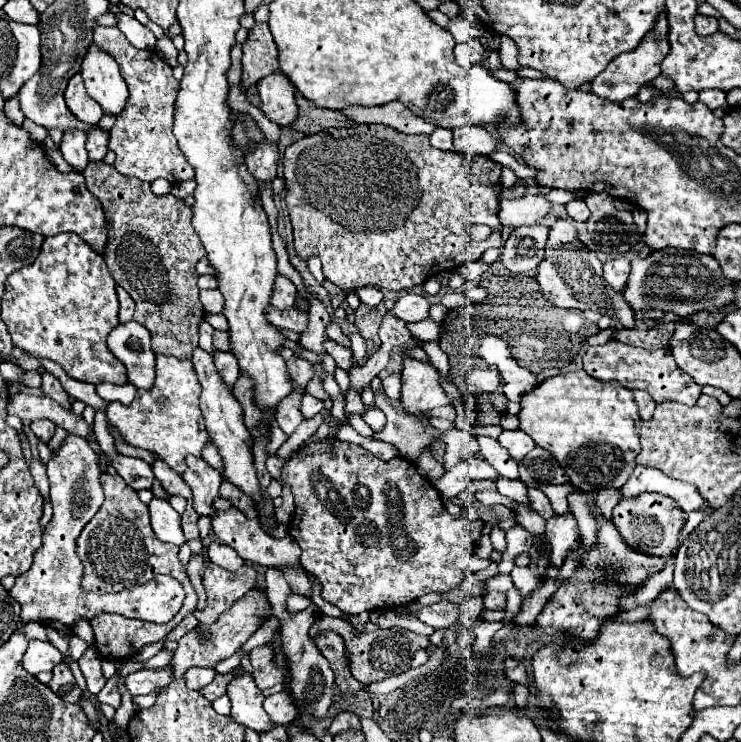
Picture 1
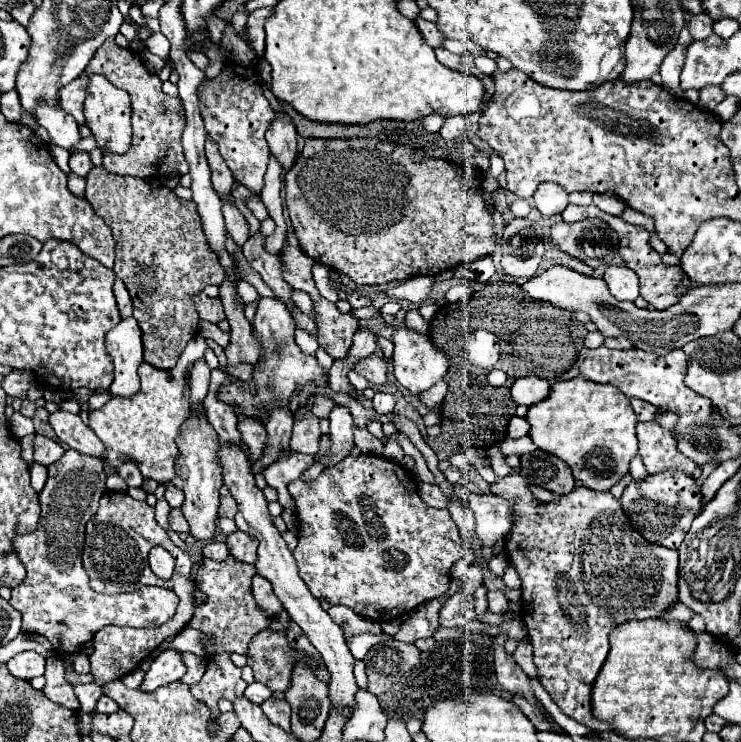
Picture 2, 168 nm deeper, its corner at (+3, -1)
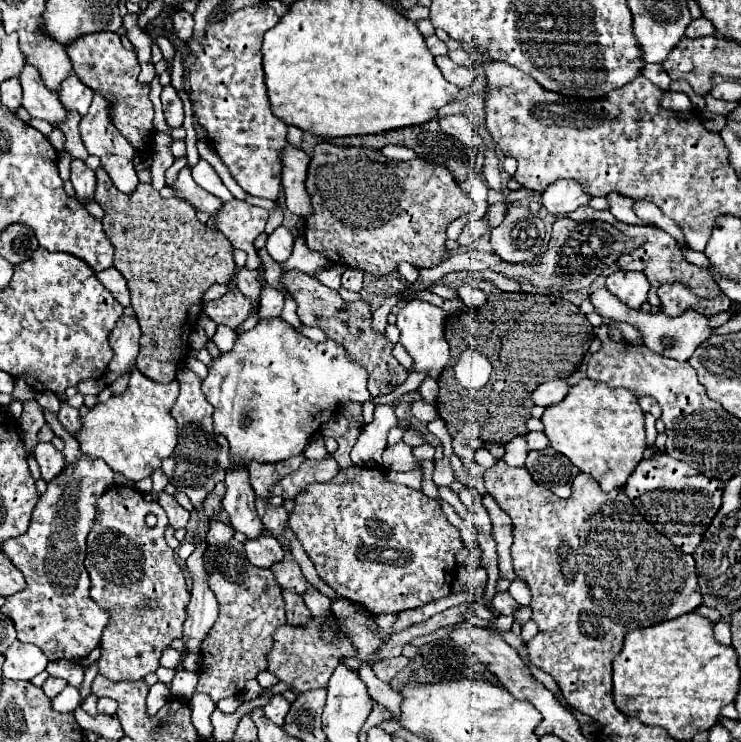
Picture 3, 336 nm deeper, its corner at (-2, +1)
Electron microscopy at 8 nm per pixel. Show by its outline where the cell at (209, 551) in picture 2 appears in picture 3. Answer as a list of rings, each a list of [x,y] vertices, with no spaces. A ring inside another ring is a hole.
[[[212,520],[208,524],[208,530],[206,530],[206,540],[210,544],[224,544],[228,540],[232,540],[234,536],[234,528],[222,520]]]

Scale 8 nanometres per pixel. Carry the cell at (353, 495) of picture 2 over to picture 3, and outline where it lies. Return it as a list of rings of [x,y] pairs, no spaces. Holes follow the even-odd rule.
[[[352,466],[352,468],[344,470],[344,472],[340,472],[338,476],[334,476],[332,482],[326,482],[326,484],[310,484],[302,494],[298,494],[298,498],[294,502],[294,510],[288,516],[288,526],[298,536],[302,548],[306,550],[306,554],[310,556],[310,560],[314,562],[316,572],[320,574],[320,578],[328,586],[332,586],[338,596],[348,598],[350,602],[356,602],[356,604],[364,606],[372,616],[378,616],[378,614],[398,614],[398,612],[412,610],[412,608],[418,608],[418,606],[424,606],[428,602],[434,602],[438,598],[448,596],[450,594],[450,586],[452,586],[452,582],[456,578],[456,558],[454,558],[454,554],[464,546],[460,530],[454,528],[446,520],[446,516],[444,516],[438,500],[428,498],[422,490],[414,490],[414,488],[408,488],[408,486],[386,482],[382,468],[360,468],[360,466]]]

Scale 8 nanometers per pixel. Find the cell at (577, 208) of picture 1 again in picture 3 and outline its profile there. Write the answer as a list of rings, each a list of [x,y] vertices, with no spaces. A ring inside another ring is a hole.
[[[580,206],[580,208],[574,210],[572,214],[568,214],[568,218],[576,220],[576,222],[594,222],[594,220],[600,220],[600,222],[612,224],[614,228],[618,228],[618,230],[620,230],[622,234],[626,234],[626,236],[646,236],[646,238],[648,238],[648,242],[646,242],[642,248],[638,248],[638,250],[634,250],[634,252],[628,252],[628,254],[622,254],[616,264],[618,264],[618,268],[624,270],[624,272],[638,270],[638,272],[644,272],[644,274],[646,274],[646,278],[648,278],[648,282],[650,282],[650,292],[648,292],[648,302],[650,302],[650,306],[660,306],[660,300],[658,300],[658,296],[656,296],[656,290],[658,290],[662,284],[666,284],[666,282],[682,282],[682,284],[686,284],[688,288],[692,288],[694,294],[698,294],[698,296],[702,296],[702,298],[714,298],[714,296],[720,294],[720,288],[716,286],[716,282],[714,282],[714,278],[710,276],[710,272],[704,270],[704,268],[698,268],[698,266],[694,266],[694,264],[690,264],[690,262],[684,258],[682,250],[678,248],[676,240],[674,240],[672,236],[668,236],[664,230],[654,228],[654,226],[628,226],[628,224],[616,220],[608,210],[600,212],[600,210],[594,210],[594,208],[590,208],[590,206]]]

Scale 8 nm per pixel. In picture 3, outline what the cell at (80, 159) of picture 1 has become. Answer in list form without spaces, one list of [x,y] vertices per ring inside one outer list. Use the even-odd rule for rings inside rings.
[[[24,64],[24,70],[20,72],[18,80],[22,84],[22,106],[28,110],[32,118],[48,120],[54,126],[66,120],[62,102],[56,98],[54,92],[50,92],[44,86],[40,72],[36,72],[34,66]]]

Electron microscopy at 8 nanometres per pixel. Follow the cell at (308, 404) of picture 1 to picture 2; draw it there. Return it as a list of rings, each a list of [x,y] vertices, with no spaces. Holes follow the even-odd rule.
[[[299,412],[293,414],[295,424],[293,424],[293,434],[291,434],[291,450],[295,452],[303,452],[303,454],[311,454],[315,456],[315,452],[319,450],[319,418],[311,412]]]

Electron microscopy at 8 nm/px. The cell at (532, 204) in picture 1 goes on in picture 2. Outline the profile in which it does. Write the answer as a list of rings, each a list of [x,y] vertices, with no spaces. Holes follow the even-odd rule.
[[[553,182],[539,184],[539,188],[535,192],[535,202],[539,202],[537,208],[545,216],[561,214],[567,208],[567,204],[569,204],[567,192],[563,188],[559,188],[557,184],[553,184]]]

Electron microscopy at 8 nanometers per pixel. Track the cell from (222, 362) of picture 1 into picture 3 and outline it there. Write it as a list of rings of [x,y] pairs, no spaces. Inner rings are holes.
[[[234,466],[226,472],[226,494],[222,500],[222,508],[228,514],[228,520],[234,530],[246,534],[246,538],[262,536],[262,520],[254,508],[254,490],[248,484],[248,468]]]

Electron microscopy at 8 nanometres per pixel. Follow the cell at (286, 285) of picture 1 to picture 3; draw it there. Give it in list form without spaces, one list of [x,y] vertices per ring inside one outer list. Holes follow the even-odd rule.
[[[272,318],[262,320],[246,334],[240,334],[230,352],[212,360],[208,376],[202,380],[202,390],[214,406],[216,432],[230,444],[230,462],[236,466],[248,466],[252,460],[274,464],[302,454],[320,426],[334,416],[338,410],[336,406],[344,402],[366,402],[370,398],[366,380],[366,370],[358,362],[352,362],[338,342],[328,338],[326,342],[314,343],[298,334],[282,318]]]

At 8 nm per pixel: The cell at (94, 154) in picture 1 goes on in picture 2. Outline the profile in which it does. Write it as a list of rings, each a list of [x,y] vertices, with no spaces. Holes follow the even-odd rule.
[[[73,152],[71,158],[69,158],[69,166],[75,174],[79,176],[87,176],[87,172],[91,170],[91,158],[89,158],[89,152]]]

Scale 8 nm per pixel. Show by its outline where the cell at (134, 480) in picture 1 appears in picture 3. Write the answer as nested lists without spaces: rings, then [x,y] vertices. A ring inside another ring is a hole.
[[[62,404],[60,406],[60,412],[58,412],[58,420],[62,422],[62,426],[74,434],[76,430],[80,430],[80,412],[68,404]]]

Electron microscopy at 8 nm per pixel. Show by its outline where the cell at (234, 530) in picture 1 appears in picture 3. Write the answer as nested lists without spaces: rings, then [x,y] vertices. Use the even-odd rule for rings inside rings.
[[[262,536],[258,540],[248,540],[244,544],[248,560],[258,568],[272,568],[276,562],[282,562],[284,552],[276,538]]]

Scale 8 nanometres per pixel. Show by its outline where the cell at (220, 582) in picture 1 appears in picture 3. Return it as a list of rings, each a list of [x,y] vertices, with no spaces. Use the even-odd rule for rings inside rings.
[[[230,540],[220,546],[206,548],[206,572],[208,586],[218,600],[218,620],[208,630],[200,648],[200,672],[196,692],[208,694],[214,702],[236,696],[244,690],[244,684],[268,668],[266,654],[272,648],[272,634],[286,622],[284,600],[280,584],[274,574],[264,568],[256,568],[244,554],[244,544]]]

